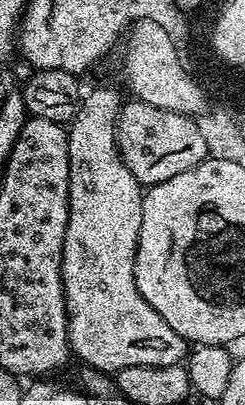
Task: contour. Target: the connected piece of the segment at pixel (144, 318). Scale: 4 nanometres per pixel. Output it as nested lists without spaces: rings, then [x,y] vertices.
[[[101,85],[98,89],[93,89],[84,94],[81,98],[81,106],[77,108],[77,113],[73,120],[68,122],[67,132],[69,134],[69,218],[67,219],[67,231],[63,239],[63,255],[61,256],[61,282],[65,292],[65,306],[69,316],[69,347],[74,358],[81,360],[82,366],[91,369],[100,369],[106,375],[116,375],[127,367],[167,367],[168,365],[180,365],[187,353],[187,342],[180,337],[171,327],[167,327],[167,319],[139,295],[139,287],[135,283],[135,255],[137,254],[137,244],[139,243],[139,227],[141,226],[141,216],[143,207],[141,198],[143,196],[143,186],[137,182],[135,175],[127,171],[127,163],[123,163],[121,152],[117,150],[117,120],[121,117],[121,106],[123,104],[122,90],[112,89],[109,85]]]

